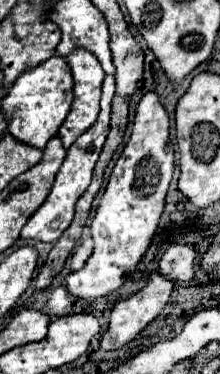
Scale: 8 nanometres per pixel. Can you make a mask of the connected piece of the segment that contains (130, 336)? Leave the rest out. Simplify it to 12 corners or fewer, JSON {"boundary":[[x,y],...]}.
{"boundary":[[153,272],[111,310],[101,350],[129,344],[171,298],[173,282]]}

